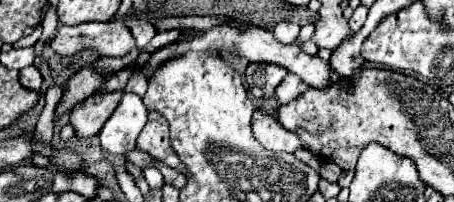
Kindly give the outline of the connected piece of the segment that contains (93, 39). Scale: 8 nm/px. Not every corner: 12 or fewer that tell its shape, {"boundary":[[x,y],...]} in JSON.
{"boundary":[[120,22],[60,26],[48,46],[62,56],[94,48],[124,56],[136,46]]}

